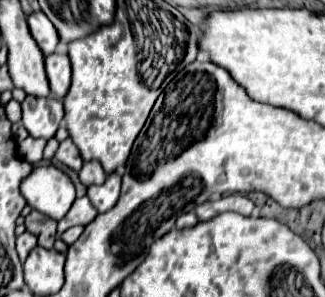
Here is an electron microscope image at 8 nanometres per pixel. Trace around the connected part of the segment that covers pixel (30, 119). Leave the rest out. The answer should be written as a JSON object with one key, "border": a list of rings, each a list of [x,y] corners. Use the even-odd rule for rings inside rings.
{"border":[[[26,97],[22,101],[22,123],[32,137],[52,139],[64,117],[64,107],[52,97]]]}

